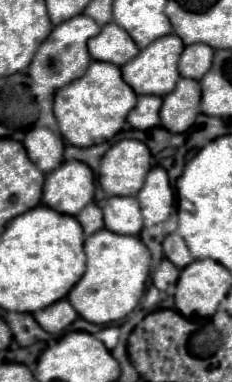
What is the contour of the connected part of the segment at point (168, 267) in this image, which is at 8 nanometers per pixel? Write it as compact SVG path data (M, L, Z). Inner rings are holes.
M163 258L157 266L157 270L153 272L153 284L159 290L169 290L179 278L179 268L175 268L173 262L169 262L167 258Z

